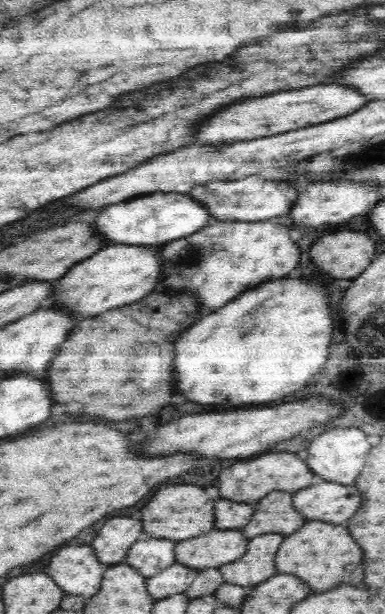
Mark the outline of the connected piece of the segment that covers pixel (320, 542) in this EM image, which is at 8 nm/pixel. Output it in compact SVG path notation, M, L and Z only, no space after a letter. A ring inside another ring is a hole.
M309 521L299 531L289 535L285 539L285 543L281 545L281 549L277 553L277 571L279 573L295 573L313 591L319 591L319 593L325 593L333 587L343 585L343 583L359 585L363 581L363 567L361 567L363 563L359 561L361 549L359 549L359 553L357 553L357 547L351 549L349 553L345 553L347 549L343 547L343 541L351 541L345 527L327 525L321 521ZM303 541L309 541L309 543L303 543ZM329 541L333 541L333 545L329 545Z

